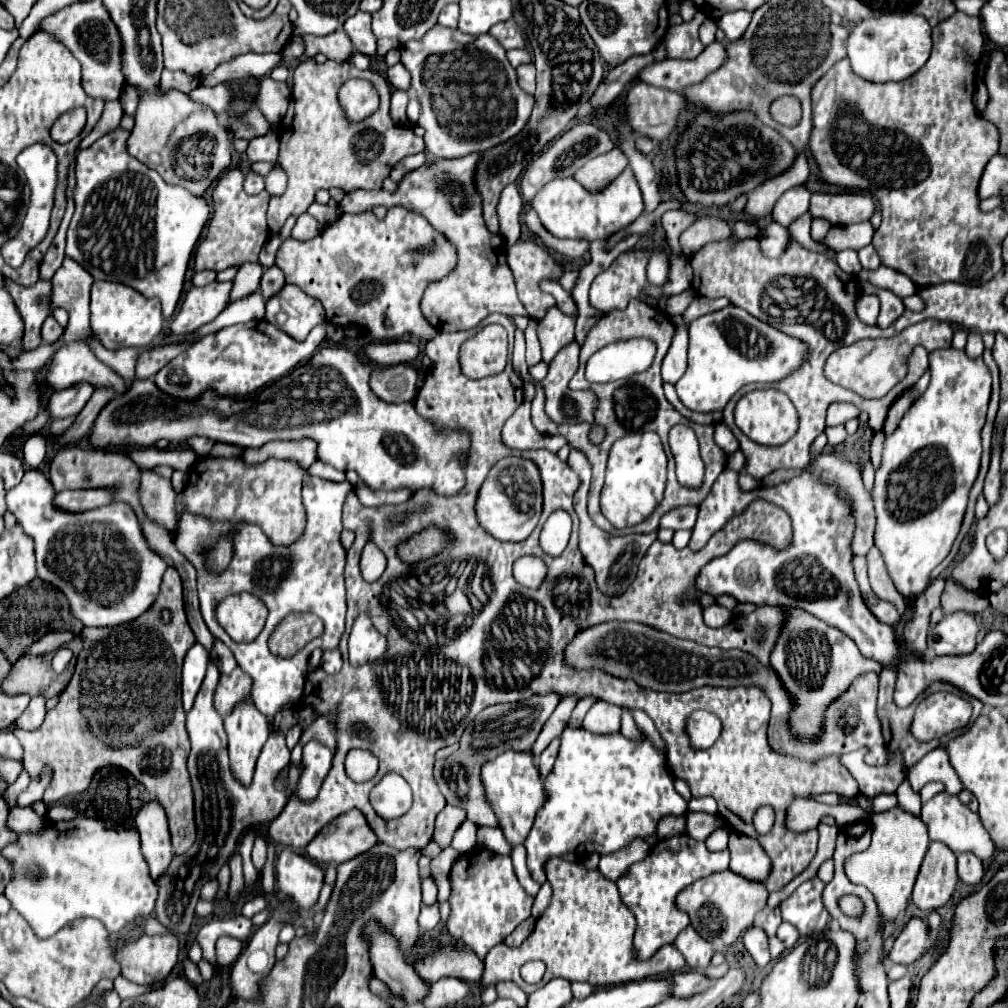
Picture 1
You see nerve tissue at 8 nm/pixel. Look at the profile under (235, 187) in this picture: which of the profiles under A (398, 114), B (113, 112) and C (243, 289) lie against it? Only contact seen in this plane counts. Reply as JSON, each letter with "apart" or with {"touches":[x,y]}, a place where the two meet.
{"A":"apart","B":"apart","C":{"touches":[248,261]}}

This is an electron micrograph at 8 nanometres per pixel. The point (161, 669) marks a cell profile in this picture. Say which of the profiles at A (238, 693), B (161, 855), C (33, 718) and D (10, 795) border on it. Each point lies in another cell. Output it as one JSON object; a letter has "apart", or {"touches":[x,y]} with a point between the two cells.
{"A":"apart","B":{"touches":[167,824]},"C":{"touches":[34,729]},"D":{"touches":[27,773]}}

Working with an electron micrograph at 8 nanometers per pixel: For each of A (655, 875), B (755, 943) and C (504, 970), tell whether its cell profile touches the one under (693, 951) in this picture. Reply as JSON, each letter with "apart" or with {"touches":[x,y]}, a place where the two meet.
{"A":{"touches":[679,932]},"B":"apart","C":{"touches":[681,954]}}

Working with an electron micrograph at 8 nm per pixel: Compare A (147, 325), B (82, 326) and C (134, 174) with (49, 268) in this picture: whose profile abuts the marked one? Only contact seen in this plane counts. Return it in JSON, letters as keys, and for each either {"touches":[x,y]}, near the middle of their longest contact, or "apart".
{"A":"apart","B":{"touches":[57,268]},"C":{"touches":[65,238]}}

